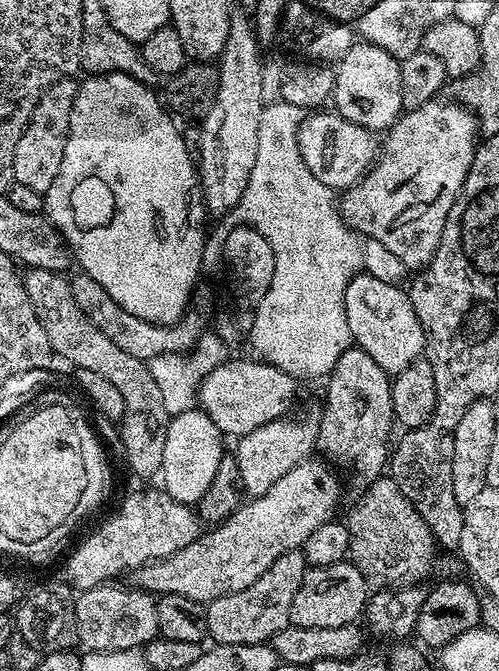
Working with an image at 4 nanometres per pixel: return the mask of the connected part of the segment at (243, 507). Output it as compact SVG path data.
M323 459L304 460L298 466L294 466L290 474L282 474L282 478L278 478L278 482L274 482L274 486L266 490L266 494L253 496L247 502L241 503L240 507L230 514L230 518L209 527L197 536L194 542L190 542L190 546L182 546L182 550L136 569L131 573L131 583L140 591L153 593L157 597L178 594L182 598L196 600L202 605L207 605L208 601L217 600L226 594L238 594L238 590L246 590L246 586L262 578L262 574L266 574L266 570L270 570L270 566L274 566L274 562L278 562L282 554L303 549L306 538L310 538L310 534L314 534L318 526L333 519L335 512L332 511L340 500L342 480L331 470L333 471Z

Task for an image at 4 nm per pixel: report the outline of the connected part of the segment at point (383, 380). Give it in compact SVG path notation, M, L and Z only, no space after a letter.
M353 346L344 351L338 362L334 362L326 380L328 389L324 392L324 409L318 415L320 429L316 435L315 451L333 465L356 464L346 484L353 488L353 493L359 494L385 471L390 456L390 440L388 444L384 437L384 431L394 424L390 373L382 370L366 350Z

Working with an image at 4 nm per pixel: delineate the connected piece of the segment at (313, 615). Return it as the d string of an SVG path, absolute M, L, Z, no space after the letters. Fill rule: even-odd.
M347 559L339 560L334 566L309 567L302 578L302 586L298 586L298 594L294 594L294 602L290 602L290 621L298 626L356 624L368 600L370 604L370 586Z

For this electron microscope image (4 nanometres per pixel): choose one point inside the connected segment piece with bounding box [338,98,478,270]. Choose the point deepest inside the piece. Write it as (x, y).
(405, 197)

